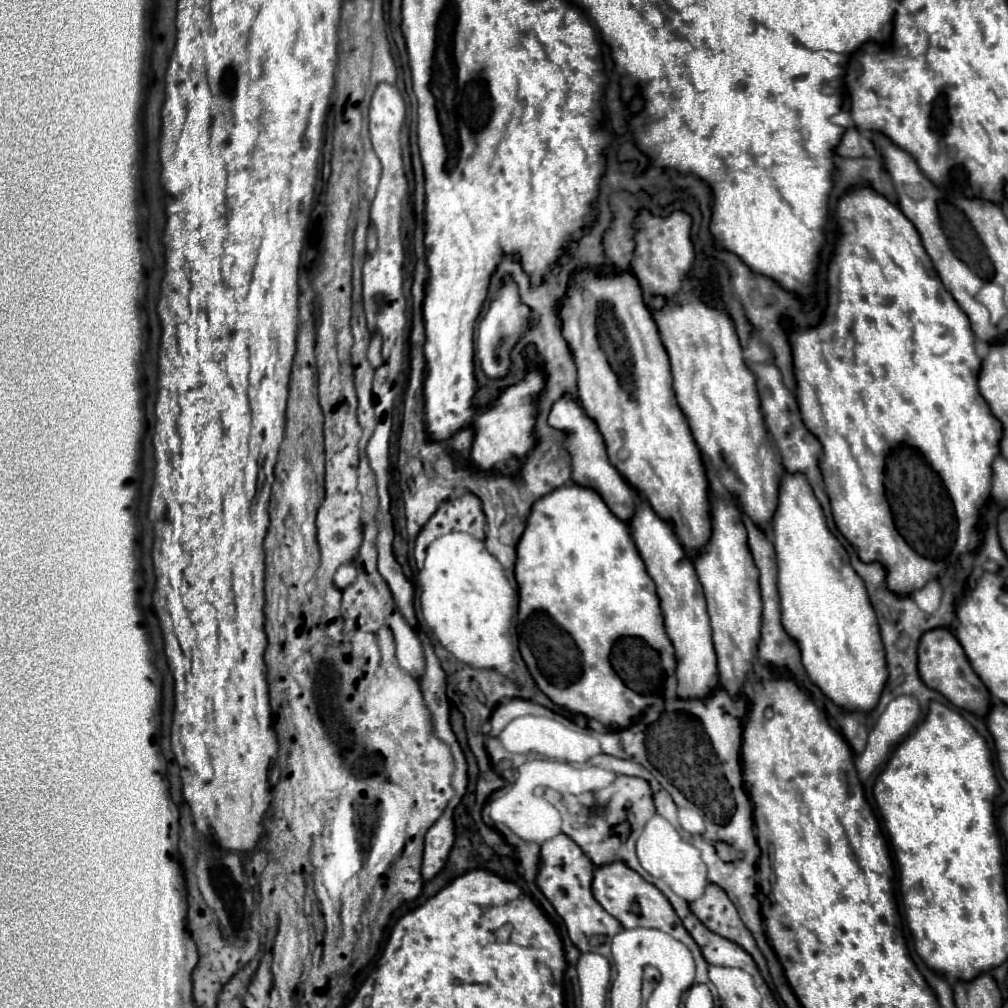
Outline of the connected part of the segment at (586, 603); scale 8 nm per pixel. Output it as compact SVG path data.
M568 484L556 488L532 506L528 526L516 546L516 552L520 654L534 682L554 704L568 708L574 714L594 718L604 726L630 726L630 722L650 706L650 696L638 696L624 686L624 678L620 676L618 668L632 668L634 672L640 672L640 678L664 682L666 676L660 664L674 666L674 648L670 646L670 638L666 638L656 586L646 574L644 562L630 538L628 526L608 510L594 490Z

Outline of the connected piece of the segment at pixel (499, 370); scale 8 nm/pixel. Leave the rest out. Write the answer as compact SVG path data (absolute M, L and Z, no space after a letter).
M506 282L502 286L502 290L496 294L496 298L490 302L490 308L486 312L486 316L480 322L478 328L478 340L476 340L476 350L478 350L478 358L482 364L482 370L490 376L490 378L500 378L506 374L508 370L508 352L514 346L514 342L520 338L520 334L528 328L530 324L530 310L520 302L518 296L518 286L514 282Z

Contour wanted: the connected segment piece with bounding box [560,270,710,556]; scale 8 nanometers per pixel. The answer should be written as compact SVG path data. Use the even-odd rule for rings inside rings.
M584 270L580 274L576 274L576 278L570 282L570 288L568 288L568 294L566 298L562 300L562 308L560 308L560 320L562 320L562 334L564 338L568 340L570 344L570 350L572 350L572 356L574 356L574 362L576 362L576 368L578 368L578 398L580 398L580 404L582 408L586 410L588 418L594 420L594 424L598 426L604 442L606 442L606 450L608 450L608 458L610 462L616 466L616 470L624 476L624 480L638 490L638 494L650 502L652 510L666 522L672 524L676 536L680 538L684 550L688 556L694 556L698 554L698 550L702 550L702 546L706 546L706 542L710 542L710 484L708 484L708 476L706 476L706 468L704 468L704 462L702 462L702 454L698 450L698 444L694 442L694 436L690 434L690 426L682 414L682 410L678 408L676 404L676 396L674 396L674 390L672 390L672 376L670 376L670 364L668 364L668 354L662 346L662 340L660 340L660 334L658 334L658 326L652 318L652 312L648 310L648 306L644 304L644 298L642 298L642 288L638 284L638 280L634 278L632 272L622 272L622 274L604 274L600 276L598 272L594 270Z

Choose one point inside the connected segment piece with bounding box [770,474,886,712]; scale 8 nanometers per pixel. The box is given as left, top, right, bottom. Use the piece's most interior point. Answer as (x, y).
(825, 609)

